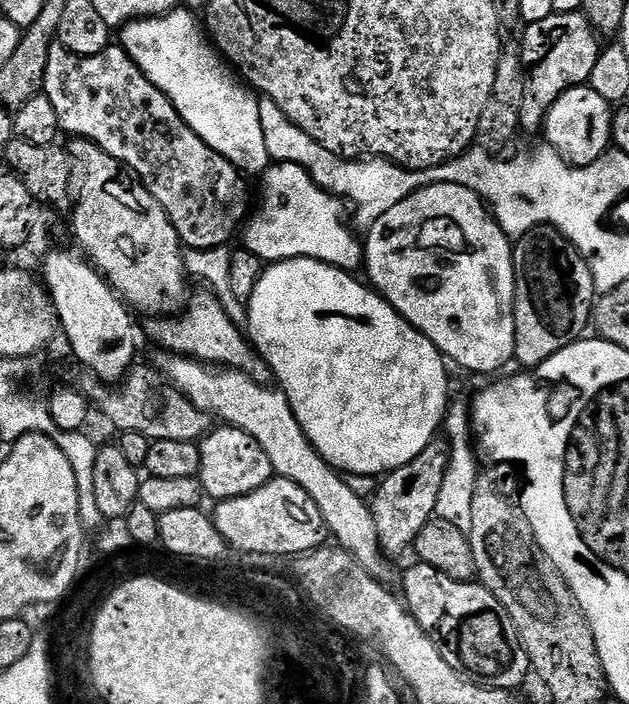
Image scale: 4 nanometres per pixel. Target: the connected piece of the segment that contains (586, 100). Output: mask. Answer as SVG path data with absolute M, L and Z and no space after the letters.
M592 87L567 88L554 102L554 106L550 106L544 119L542 136L548 139L545 140L547 147L559 152L572 167L585 168L609 151L613 143L613 111L613 105Z

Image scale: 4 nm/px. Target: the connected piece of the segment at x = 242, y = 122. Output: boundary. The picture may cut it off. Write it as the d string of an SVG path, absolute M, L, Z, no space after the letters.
M177 6L164 16L146 16L143 20L130 20L119 29L119 47L123 48L130 57L170 98L174 110L218 154L222 154L235 168L247 174L249 177L259 177L268 171L270 157L266 150L266 138L262 134L262 118L260 117L260 100L257 93L229 65L223 55L218 51L215 44L206 35L206 28L203 23L196 21L197 13L184 6Z

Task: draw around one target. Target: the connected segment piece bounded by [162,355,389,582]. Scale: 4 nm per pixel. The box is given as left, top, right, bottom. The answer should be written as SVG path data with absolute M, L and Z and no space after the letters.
M169 355L167 359L162 365L167 383L190 398L190 402L194 402L194 406L203 412L218 420L222 419L219 421L225 425L250 434L254 442L266 450L266 458L270 458L273 473L281 480L298 482L298 486L302 486L302 490L306 490L306 494L318 502L318 510L322 510L322 518L329 533L333 537L336 535L335 543L346 549L371 576L381 582L387 581L389 561L380 547L378 526L374 526L369 501L363 500L344 481L347 479L318 455L316 447L306 438L284 391L259 384L245 372L233 368L205 366L199 360L186 356Z

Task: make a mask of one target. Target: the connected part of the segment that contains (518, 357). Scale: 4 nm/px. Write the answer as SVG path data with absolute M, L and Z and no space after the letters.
M551 226L530 230L512 244L512 275L514 360L521 369L531 370L587 333L598 293L584 255Z

